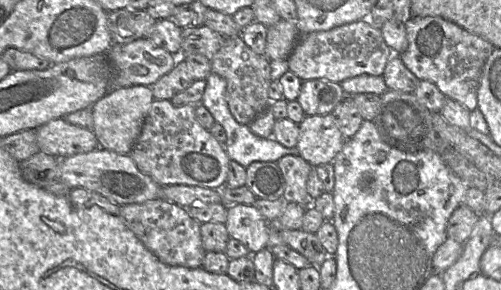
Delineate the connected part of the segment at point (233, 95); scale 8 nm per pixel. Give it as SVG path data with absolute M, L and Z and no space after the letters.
M241 34L224 38L221 48L210 60L211 73L226 80L226 100L234 119L240 124L249 125L271 103L268 96L268 89L272 82L270 60L265 55L259 55L250 49Z

